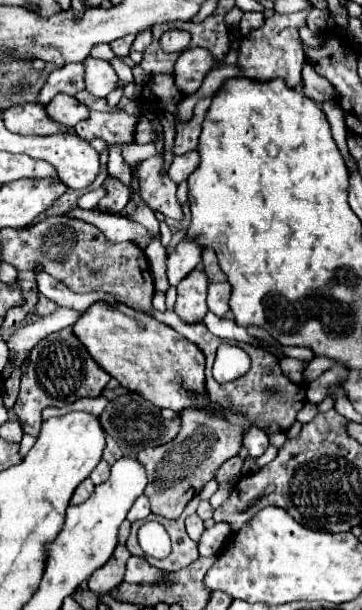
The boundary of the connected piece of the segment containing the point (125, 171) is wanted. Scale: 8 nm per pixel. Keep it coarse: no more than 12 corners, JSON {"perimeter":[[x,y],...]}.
{"perimeter":[[110,146],[107,171],[128,186],[131,197],[130,167],[124,166],[120,148]]}

